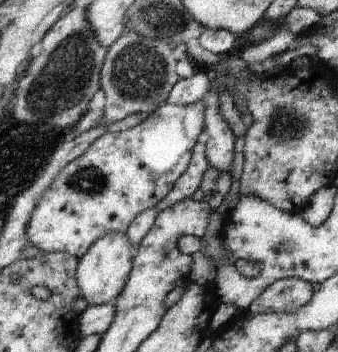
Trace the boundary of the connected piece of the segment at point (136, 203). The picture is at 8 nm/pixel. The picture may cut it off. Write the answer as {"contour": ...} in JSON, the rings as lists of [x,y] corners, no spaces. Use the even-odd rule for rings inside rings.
{"contour":[[[205,100],[187,106],[173,105],[157,106],[141,124],[126,131],[108,132],[102,134],[85,154],[69,162],[49,190],[41,196],[41,202],[35,206],[31,220],[27,224],[27,236],[41,252],[67,252],[80,259],[89,250],[95,240],[111,234],[125,232],[136,216],[153,208],[169,194],[173,184],[191,162],[197,137],[205,126]]]}

